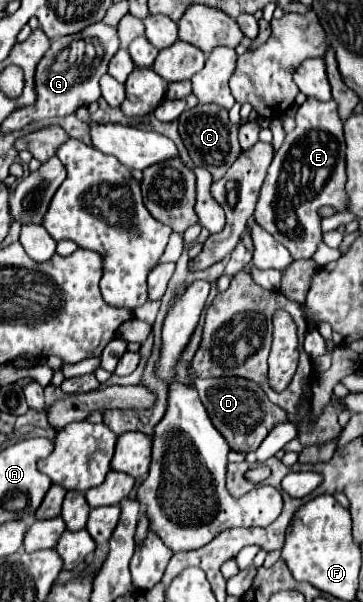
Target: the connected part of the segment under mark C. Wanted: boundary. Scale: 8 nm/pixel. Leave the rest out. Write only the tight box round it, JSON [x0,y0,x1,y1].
[179,104,239,182]

